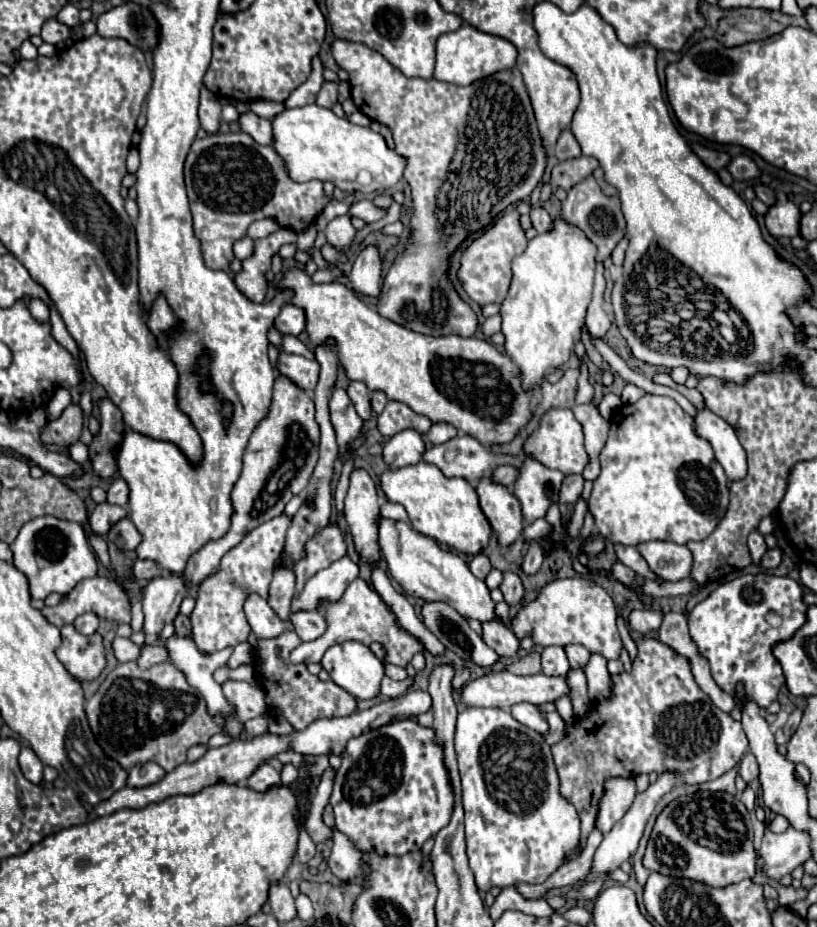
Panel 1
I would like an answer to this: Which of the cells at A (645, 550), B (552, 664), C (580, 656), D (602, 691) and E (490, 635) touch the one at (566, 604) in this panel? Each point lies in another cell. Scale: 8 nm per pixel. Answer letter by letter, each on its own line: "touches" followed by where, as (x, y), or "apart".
A: apart
B: touches (552, 645)
C: touches (580, 645)
D: touches (600, 654)
E: touches (513, 632)

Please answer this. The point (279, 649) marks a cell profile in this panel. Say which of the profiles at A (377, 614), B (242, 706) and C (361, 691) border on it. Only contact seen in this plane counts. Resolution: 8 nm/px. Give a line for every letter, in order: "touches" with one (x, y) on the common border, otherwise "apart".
A: touches (297, 663)
B: touches (265, 698)
C: touches (344, 689)

